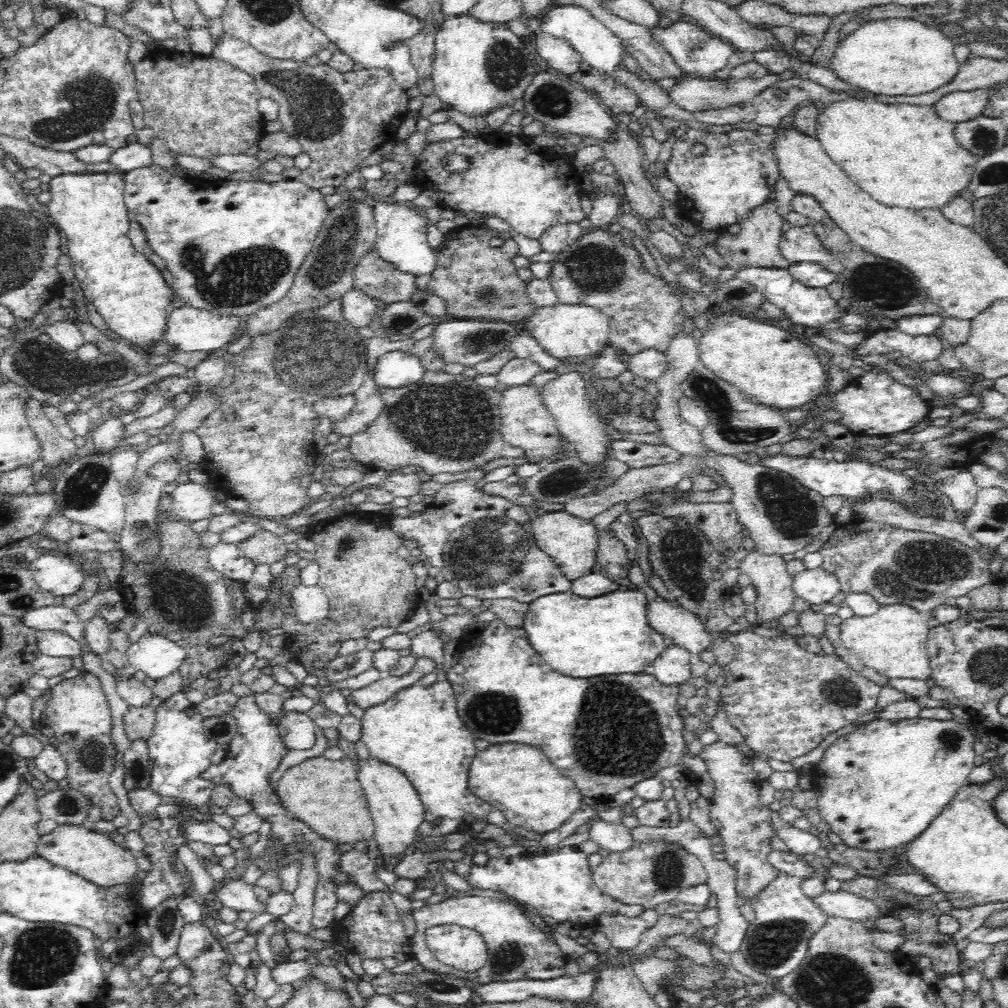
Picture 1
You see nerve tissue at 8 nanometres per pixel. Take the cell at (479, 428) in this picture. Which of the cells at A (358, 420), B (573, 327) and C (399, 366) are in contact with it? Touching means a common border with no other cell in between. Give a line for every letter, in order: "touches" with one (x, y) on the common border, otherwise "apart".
A: touches (376, 416)
B: apart
C: touches (403, 386)

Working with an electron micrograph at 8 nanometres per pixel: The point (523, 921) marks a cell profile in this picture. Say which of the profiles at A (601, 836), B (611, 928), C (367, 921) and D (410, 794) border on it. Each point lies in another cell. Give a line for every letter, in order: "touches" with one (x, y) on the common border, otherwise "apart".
A: apart
B: apart
C: touches (411, 947)
D: apart

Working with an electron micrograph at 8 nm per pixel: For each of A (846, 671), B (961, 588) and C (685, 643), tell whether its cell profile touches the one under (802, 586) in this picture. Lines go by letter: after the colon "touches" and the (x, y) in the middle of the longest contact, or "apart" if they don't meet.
A: apart
B: touches (831, 575)
C: apart

